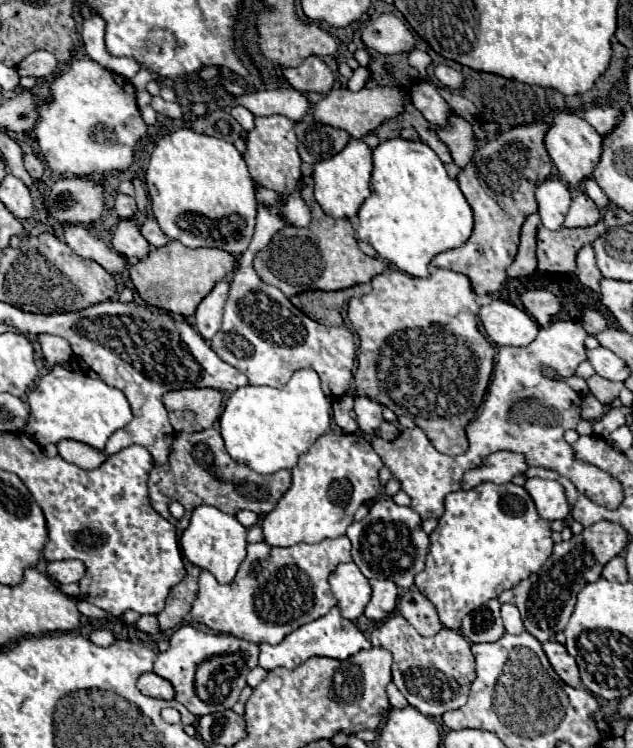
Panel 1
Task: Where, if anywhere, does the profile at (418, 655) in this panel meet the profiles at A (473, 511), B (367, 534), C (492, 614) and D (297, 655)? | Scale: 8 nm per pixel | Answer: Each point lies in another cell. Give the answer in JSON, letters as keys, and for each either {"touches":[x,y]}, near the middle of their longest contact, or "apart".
{"A":{"touches":[450,629]},"B":"apart","C":{"touches":[464,637]},"D":{"touches":[369,640]}}

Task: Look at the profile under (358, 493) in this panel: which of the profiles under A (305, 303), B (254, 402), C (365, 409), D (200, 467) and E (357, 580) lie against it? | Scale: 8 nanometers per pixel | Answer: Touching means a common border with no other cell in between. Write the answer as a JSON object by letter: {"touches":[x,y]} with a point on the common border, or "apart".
{"A":"apart","B":{"touches":[309,447]},"C":{"touches":[363,434]},"D":{"touches":[282,496]},"E":"apart"}

